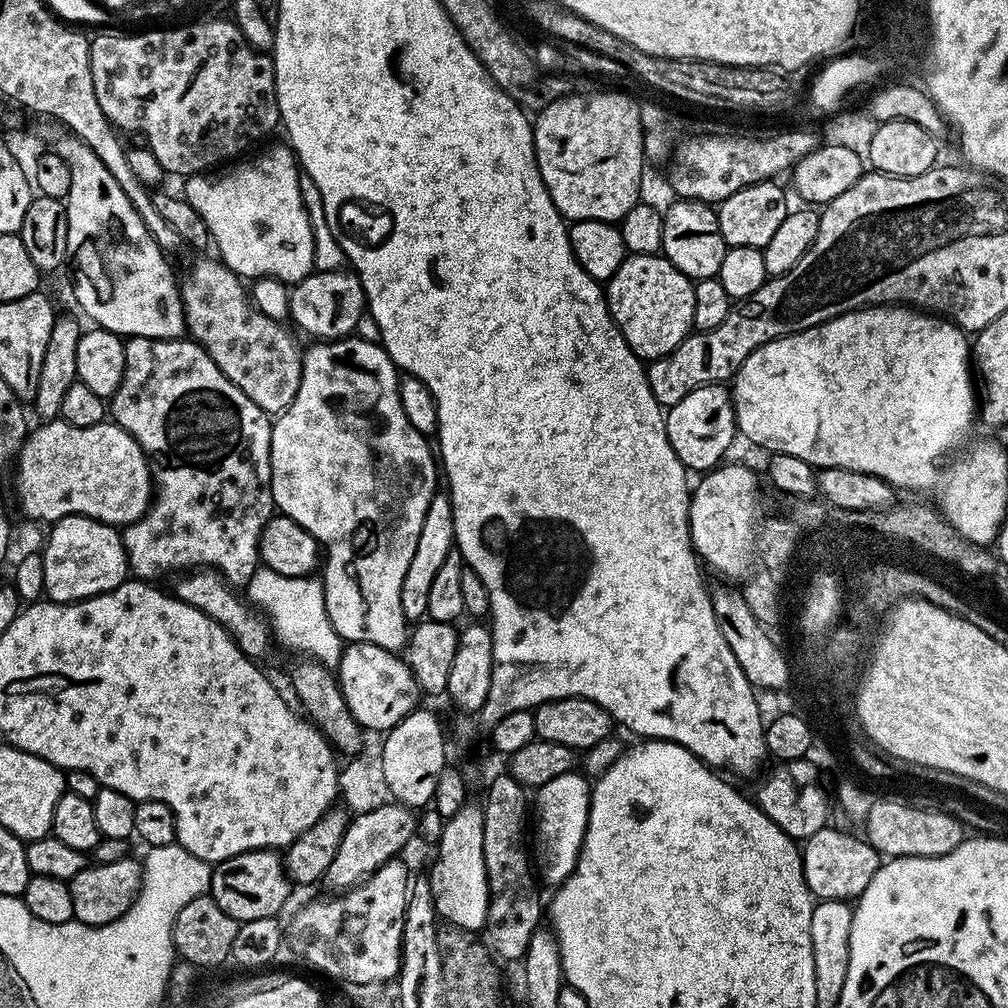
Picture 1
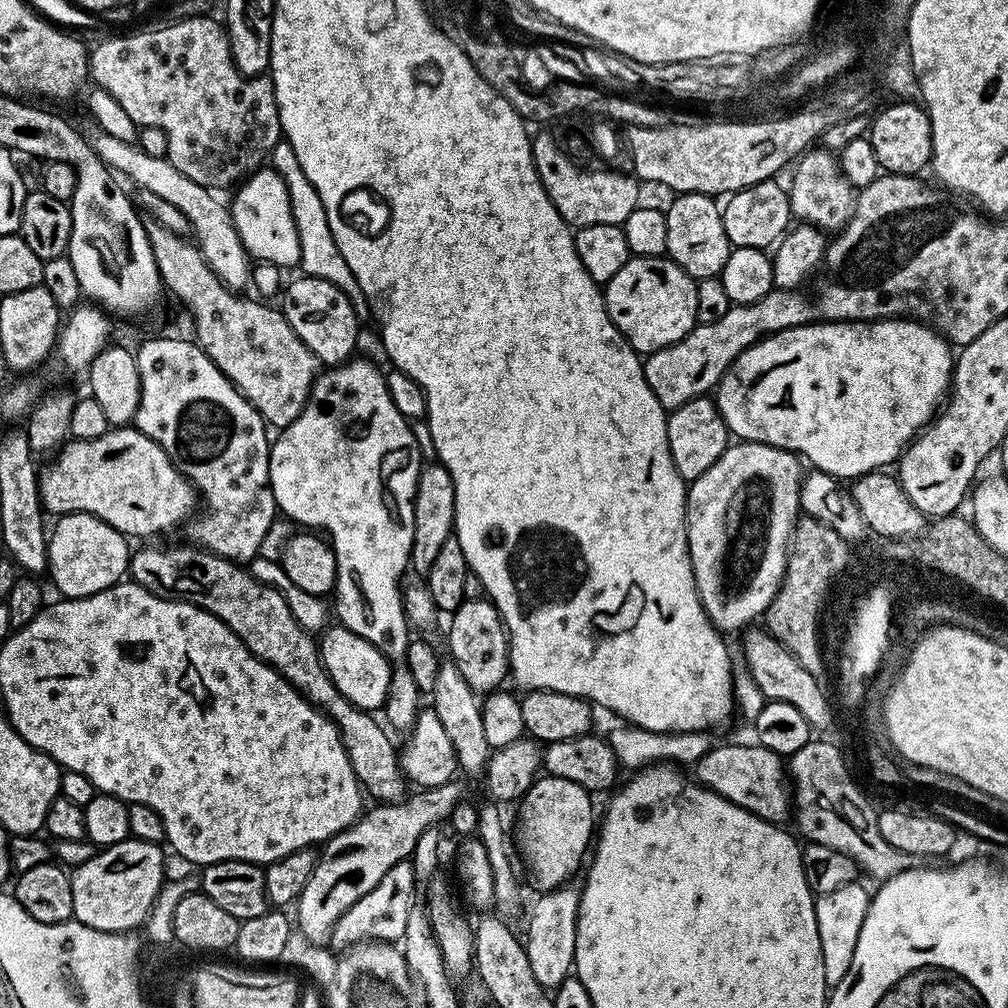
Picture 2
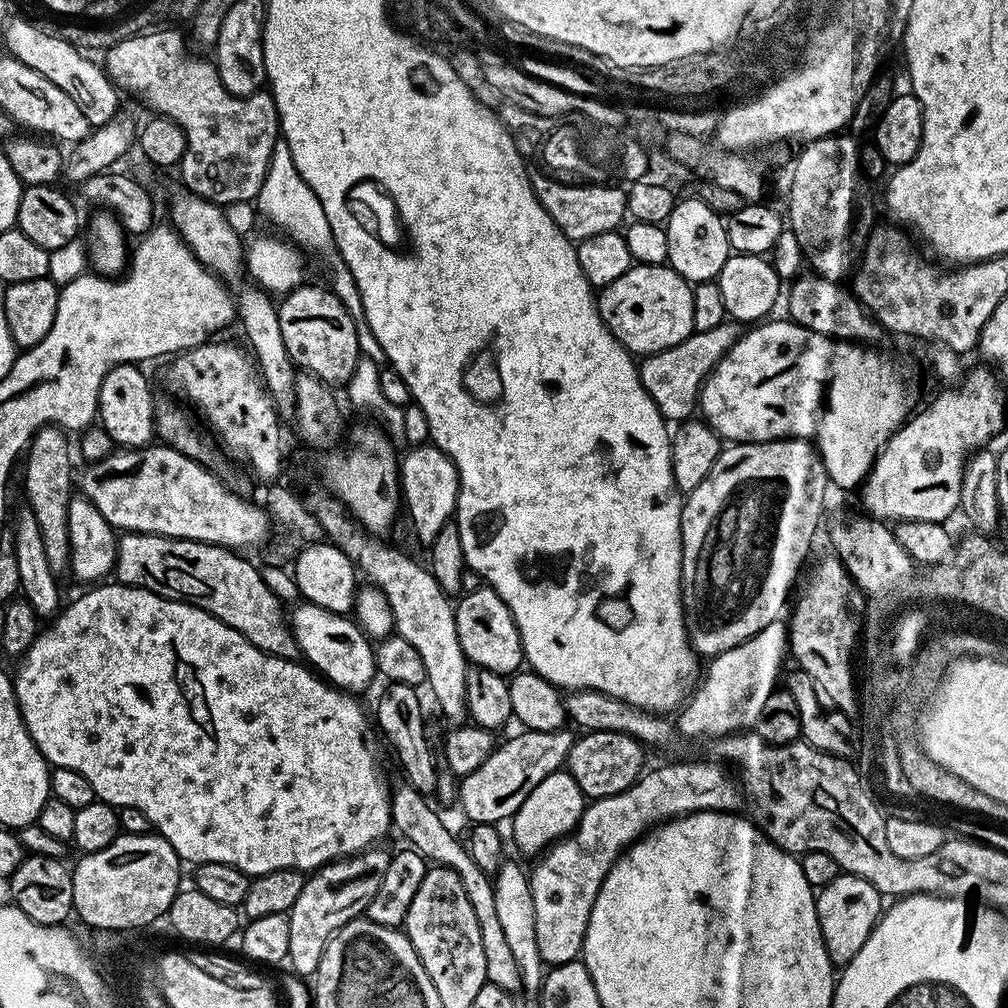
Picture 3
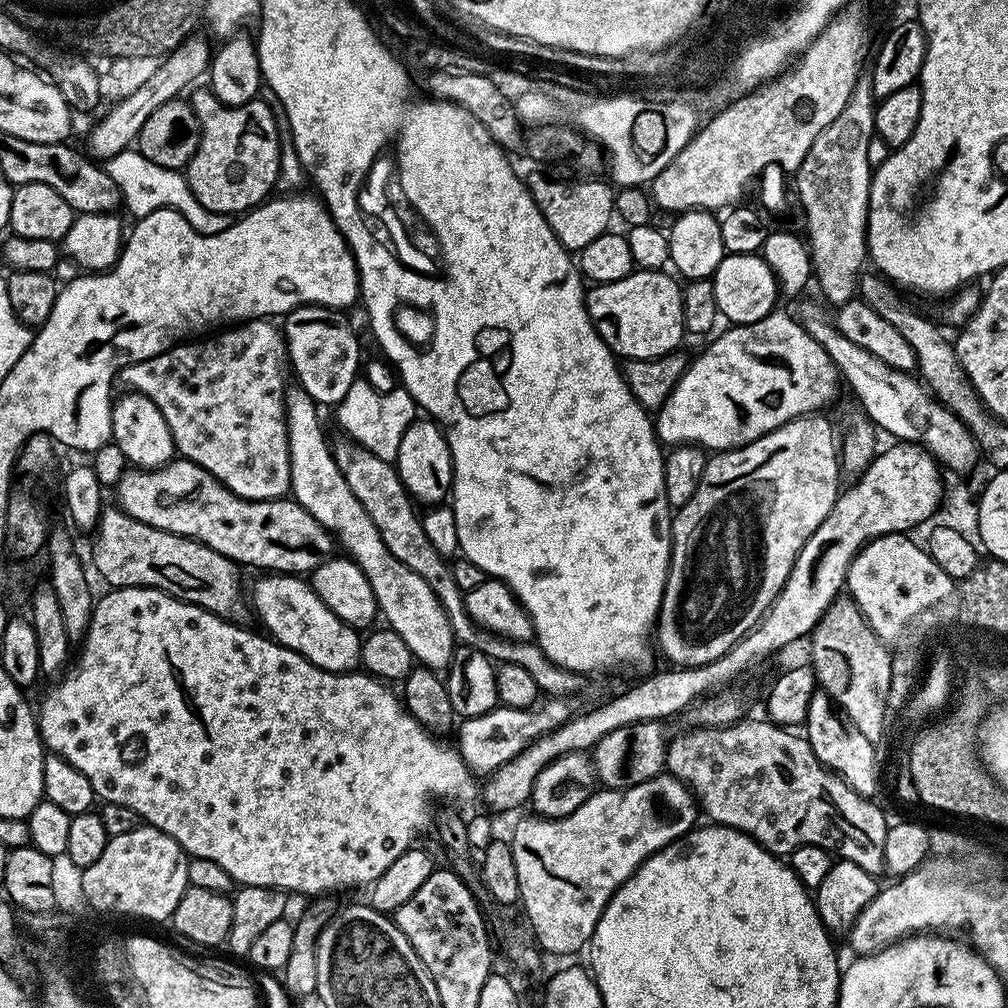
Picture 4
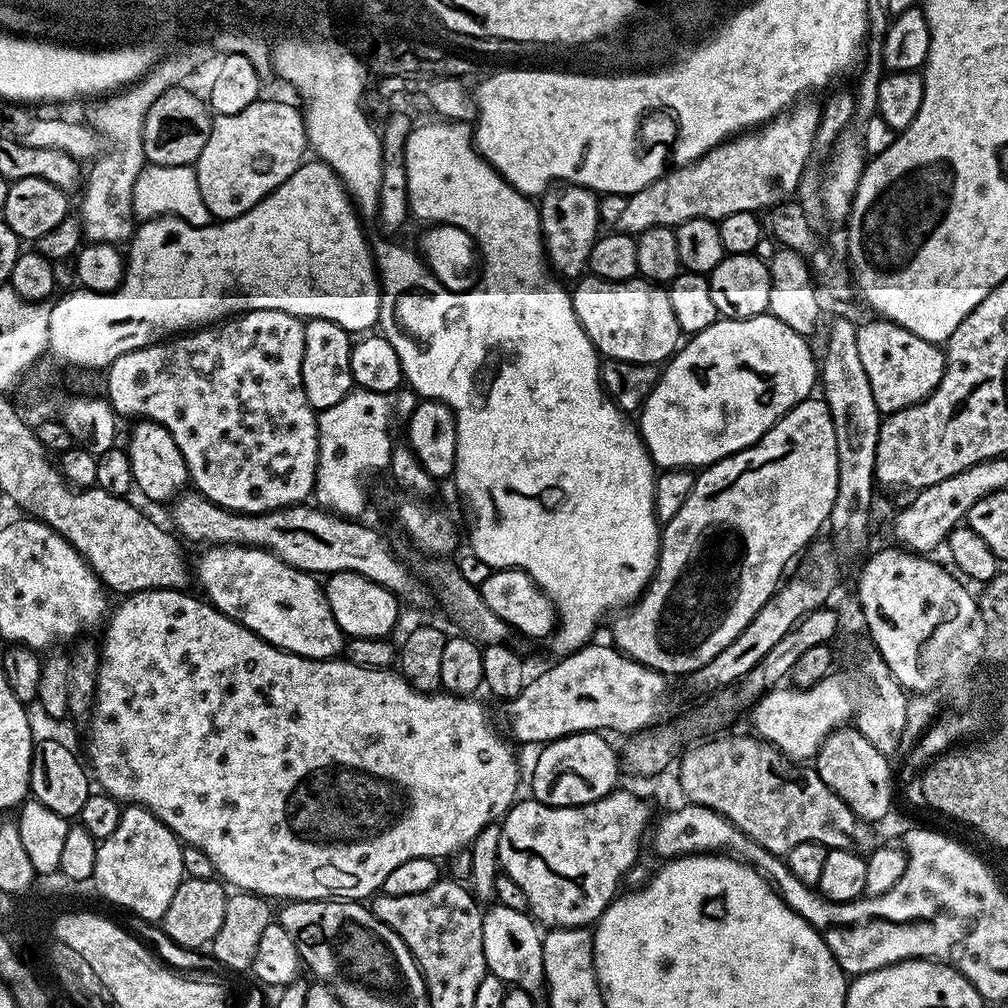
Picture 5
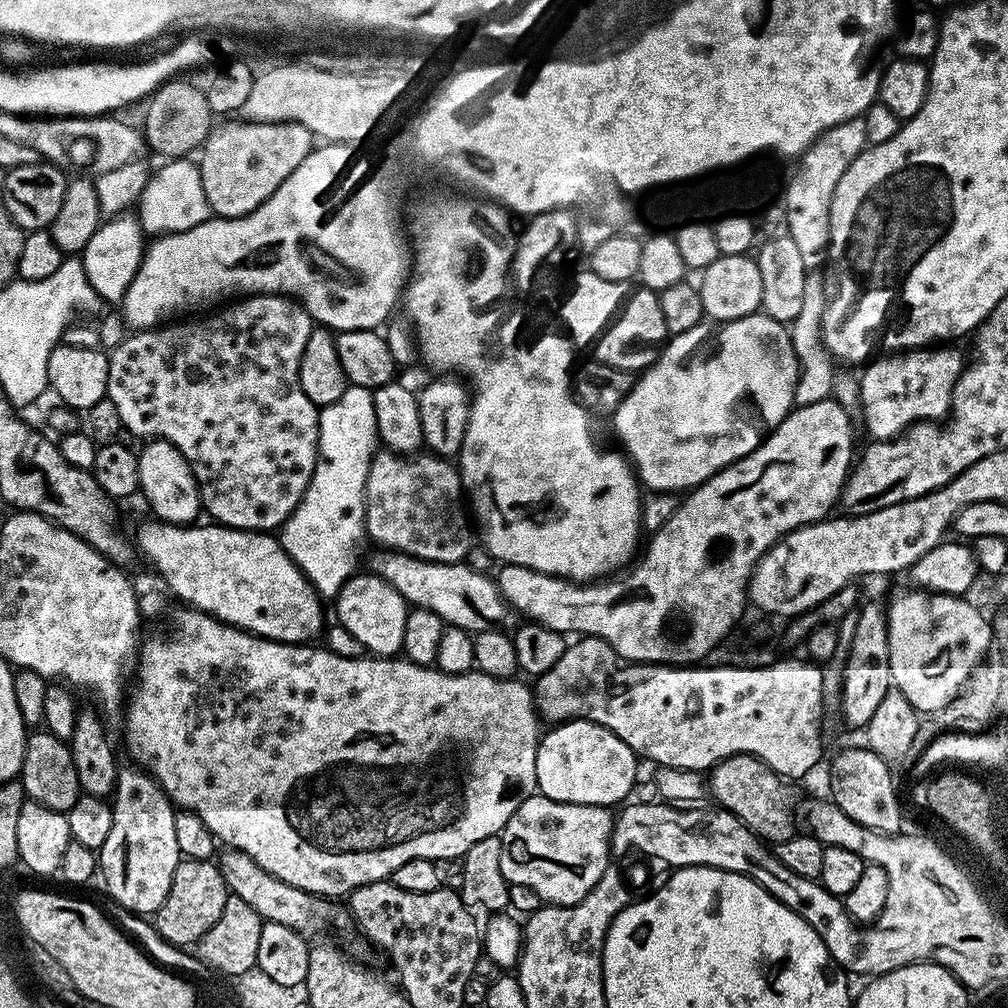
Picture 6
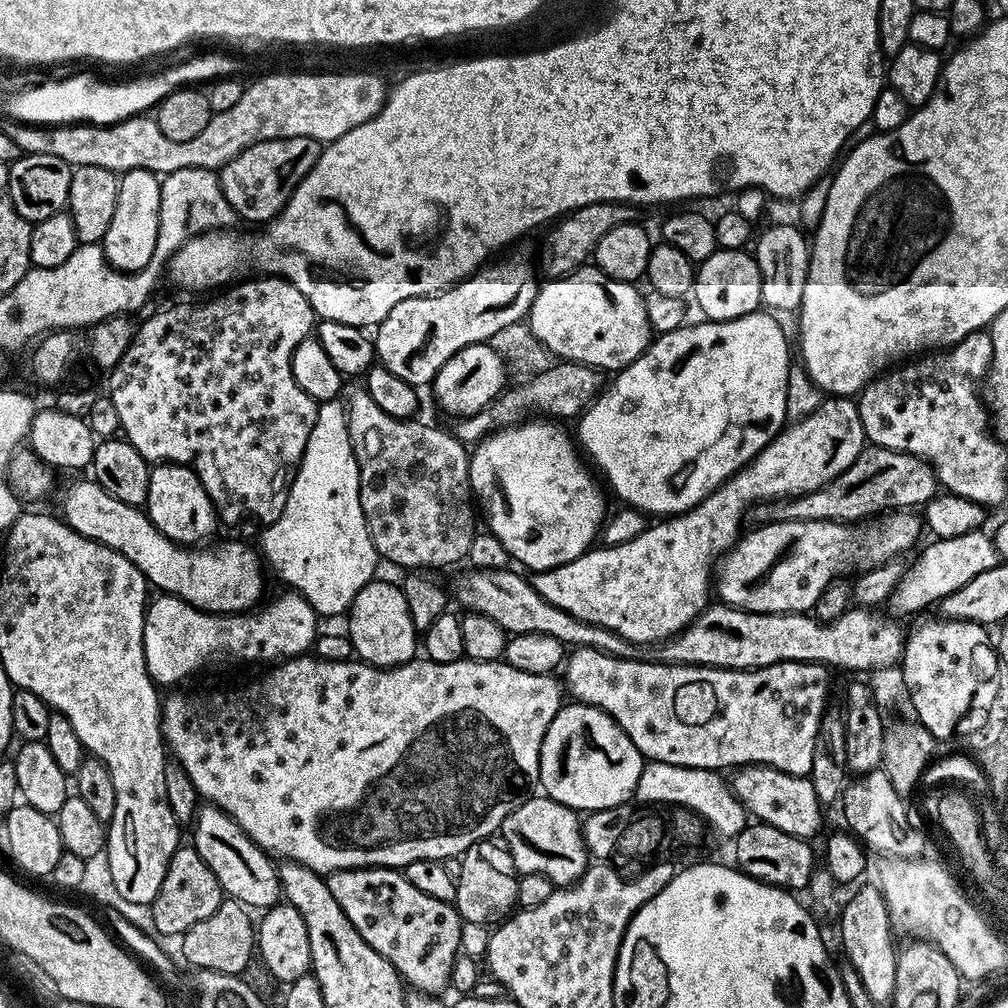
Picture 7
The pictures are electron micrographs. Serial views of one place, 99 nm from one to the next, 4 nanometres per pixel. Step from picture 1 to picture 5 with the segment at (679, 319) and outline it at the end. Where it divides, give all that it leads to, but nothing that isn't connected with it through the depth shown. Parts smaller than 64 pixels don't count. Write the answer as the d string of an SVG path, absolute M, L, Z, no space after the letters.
M584 278L577 284L580 285L571 289L572 305L580 325L601 357L659 365L677 351L682 333L670 306L667 287L643 278L623 282Z

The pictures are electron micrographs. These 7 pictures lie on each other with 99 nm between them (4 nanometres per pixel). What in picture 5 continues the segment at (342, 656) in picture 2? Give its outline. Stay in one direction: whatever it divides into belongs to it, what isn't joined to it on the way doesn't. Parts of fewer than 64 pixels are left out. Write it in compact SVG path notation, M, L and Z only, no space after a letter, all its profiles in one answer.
M211 545L204 551L197 560L194 560L194 580L200 583L199 591L203 593L209 604L218 609L223 616L229 616L232 620L239 620L240 623L248 627L254 634L261 636L268 644L274 645L275 648L283 648L286 652L293 652L299 656L305 656L311 660L330 660L339 657L346 648L346 637L344 631L338 626L330 606L326 602L326 594L322 587L321 581L311 572L303 572L286 562L282 562L274 553L266 551L264 548L246 547L244 545Z

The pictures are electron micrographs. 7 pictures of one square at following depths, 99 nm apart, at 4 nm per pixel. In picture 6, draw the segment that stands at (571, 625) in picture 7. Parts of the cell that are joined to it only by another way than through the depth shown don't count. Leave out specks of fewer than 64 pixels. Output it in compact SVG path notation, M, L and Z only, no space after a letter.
M376 550L376 553L372 556L371 571L378 578L390 582L390 586L394 586L394 590L398 590L398 594L402 594L402 598L408 601L409 605L432 611L438 618L444 621L447 627L461 628L473 634L494 630L495 628L512 630L517 627L518 613L516 609L511 607L508 601L504 599L504 596L500 593L500 587L496 585L495 579L491 575L487 576L484 573L487 571L481 570L479 567L465 562L443 564L433 560L423 560L405 552Z

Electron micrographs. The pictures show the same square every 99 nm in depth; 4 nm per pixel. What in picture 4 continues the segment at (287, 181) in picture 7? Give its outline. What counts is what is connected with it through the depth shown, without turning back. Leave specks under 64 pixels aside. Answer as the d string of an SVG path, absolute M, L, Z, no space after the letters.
M200 90L200 112L196 115L200 121L208 124L220 124L220 120L228 120L232 114L232 132L224 128L224 132L206 132L200 130L200 145L194 158L186 169L186 177L194 198L210 211L243 214L257 208L273 195L272 187L277 187L280 179L280 139L276 125L277 113L272 112L264 98L257 98L238 108L229 108L220 103L211 91Z

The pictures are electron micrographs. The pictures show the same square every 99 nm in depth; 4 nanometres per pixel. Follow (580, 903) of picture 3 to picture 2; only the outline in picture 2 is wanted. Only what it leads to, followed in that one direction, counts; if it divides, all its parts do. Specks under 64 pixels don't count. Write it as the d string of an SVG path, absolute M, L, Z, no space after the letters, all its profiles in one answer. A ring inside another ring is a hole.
M722 744L712 746L699 761L694 764L695 779L703 787L718 793L722 798L742 806L755 816L769 820L771 824L783 825L784 819L794 808L794 792L790 787L790 776L785 761L770 749L761 746L747 748L744 744ZM561 886L543 893L533 908L531 905L530 915L526 920L528 937L525 935L522 940L526 958L530 958L530 971L545 990L559 988L562 981L569 979L574 968L578 892L575 887L573 889L568 887Z

